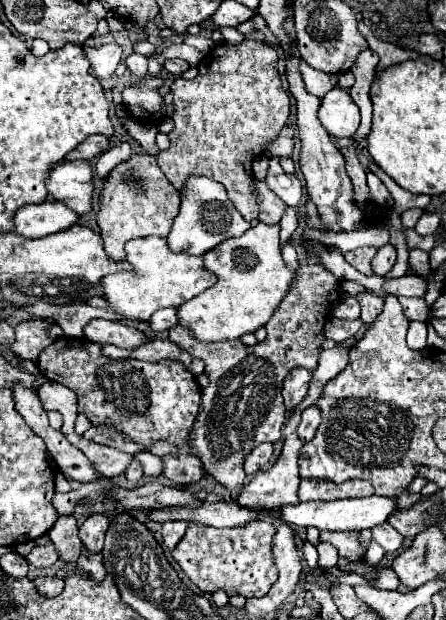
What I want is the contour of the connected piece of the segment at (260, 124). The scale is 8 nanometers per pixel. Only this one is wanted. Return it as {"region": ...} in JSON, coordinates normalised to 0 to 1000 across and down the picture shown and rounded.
{"region":[[[543,66],[534,73],[520,69],[493,69],[480,79],[498,79],[502,89],[462,89],[444,105],[444,121],[430,131],[417,131],[408,124],[395,124],[386,134],[386,153],[390,153],[390,208],[377,218],[386,234],[377,244],[363,244],[350,256],[359,273],[368,276],[372,289],[404,305],[408,292],[417,285],[466,285],[489,295],[498,295],[511,308],[516,324],[538,340],[538,347],[565,360],[578,350],[578,331],[574,318],[565,311],[565,260],[587,250],[587,240],[596,227],[623,221],[632,205],[641,202],[641,192],[650,185],[650,160],[641,147],[632,144],[628,118],[623,118],[623,89],[619,79],[610,79],[596,69],[583,66]]]}

